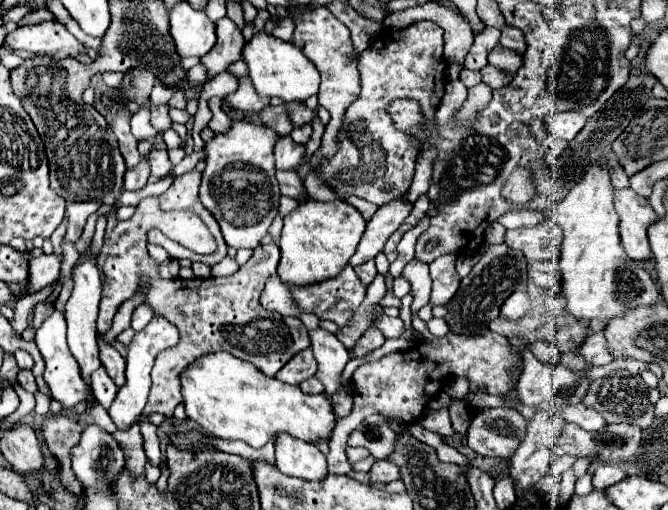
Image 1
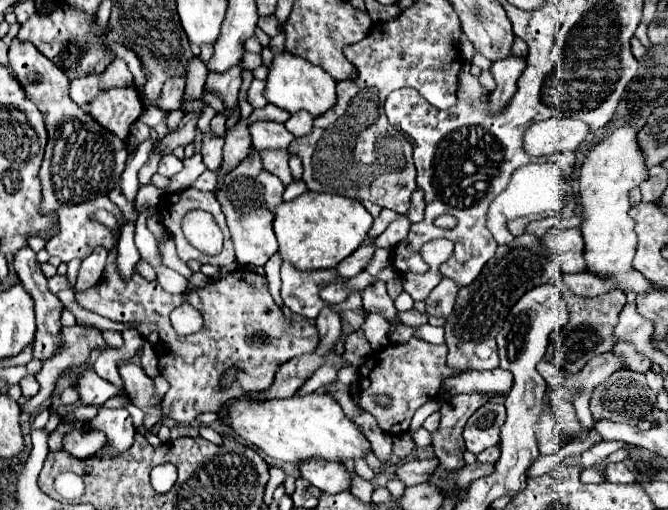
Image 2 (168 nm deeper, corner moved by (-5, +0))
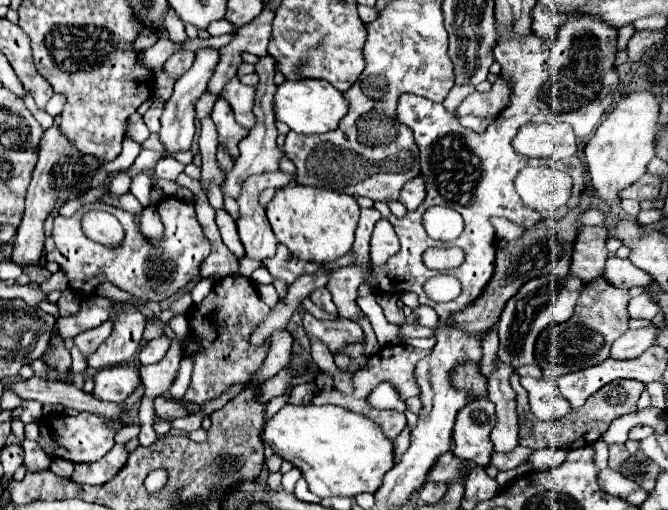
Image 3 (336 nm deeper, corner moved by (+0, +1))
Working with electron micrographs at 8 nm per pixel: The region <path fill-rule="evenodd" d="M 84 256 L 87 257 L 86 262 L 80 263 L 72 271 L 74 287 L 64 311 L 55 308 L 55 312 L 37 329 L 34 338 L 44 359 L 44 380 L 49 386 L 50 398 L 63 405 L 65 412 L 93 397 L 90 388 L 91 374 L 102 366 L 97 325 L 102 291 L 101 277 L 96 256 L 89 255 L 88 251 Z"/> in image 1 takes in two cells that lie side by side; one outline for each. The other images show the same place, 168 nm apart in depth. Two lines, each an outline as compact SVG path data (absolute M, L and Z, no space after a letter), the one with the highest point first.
M88 251L84 256L87 257L86 262L80 263L72 271L74 287L63 312L67 323L66 339L69 349L80 367L83 380L90 384L91 374L102 366L97 325L102 285L96 256L89 255Z
M57 310L52 315L49 315L37 329L34 341L37 343L40 354L43 356L45 363L44 380L49 386L51 397L56 399L63 405L64 411L69 412L71 408L87 402L93 397L90 384L83 380L80 373L80 367L69 349L69 344L66 339L67 323L62 310Z

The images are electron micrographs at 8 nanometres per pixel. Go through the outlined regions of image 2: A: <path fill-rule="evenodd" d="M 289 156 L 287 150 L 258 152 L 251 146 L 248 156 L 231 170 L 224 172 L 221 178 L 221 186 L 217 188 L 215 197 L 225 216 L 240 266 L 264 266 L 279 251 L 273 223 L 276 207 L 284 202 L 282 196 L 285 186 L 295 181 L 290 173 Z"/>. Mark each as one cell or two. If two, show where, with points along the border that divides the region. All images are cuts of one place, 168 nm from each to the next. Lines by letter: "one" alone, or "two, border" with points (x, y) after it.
A: two, border (260, 152), (259, 157), (263, 166), (285, 185)

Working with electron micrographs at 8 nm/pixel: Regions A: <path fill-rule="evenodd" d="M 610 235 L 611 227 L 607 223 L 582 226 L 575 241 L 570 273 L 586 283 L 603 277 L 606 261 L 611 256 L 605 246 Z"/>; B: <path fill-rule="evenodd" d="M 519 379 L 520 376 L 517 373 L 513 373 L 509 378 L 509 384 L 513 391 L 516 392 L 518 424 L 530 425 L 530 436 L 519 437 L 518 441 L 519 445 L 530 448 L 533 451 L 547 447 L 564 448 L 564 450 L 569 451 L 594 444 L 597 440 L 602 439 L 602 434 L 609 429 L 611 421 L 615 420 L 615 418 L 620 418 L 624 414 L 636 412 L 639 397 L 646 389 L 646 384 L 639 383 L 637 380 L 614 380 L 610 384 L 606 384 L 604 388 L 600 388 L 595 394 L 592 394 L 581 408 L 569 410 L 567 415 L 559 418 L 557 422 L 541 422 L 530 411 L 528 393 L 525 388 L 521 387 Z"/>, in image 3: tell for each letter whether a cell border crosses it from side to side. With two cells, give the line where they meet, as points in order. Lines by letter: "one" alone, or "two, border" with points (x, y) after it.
A: one
B: one

